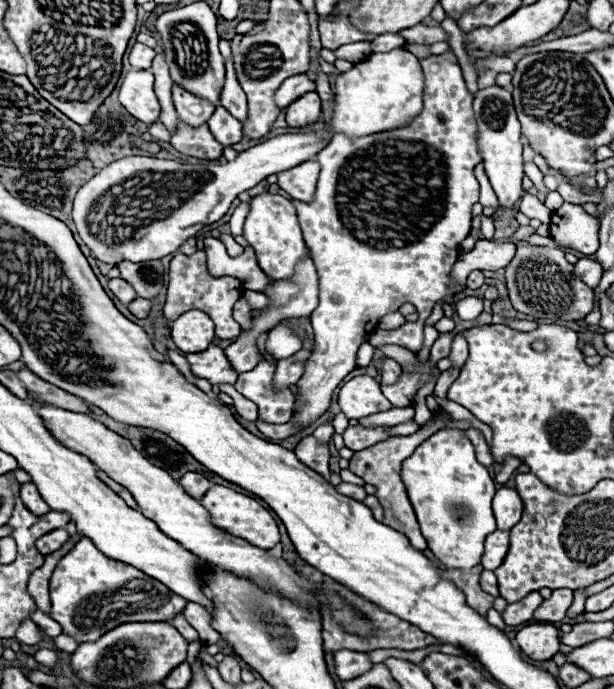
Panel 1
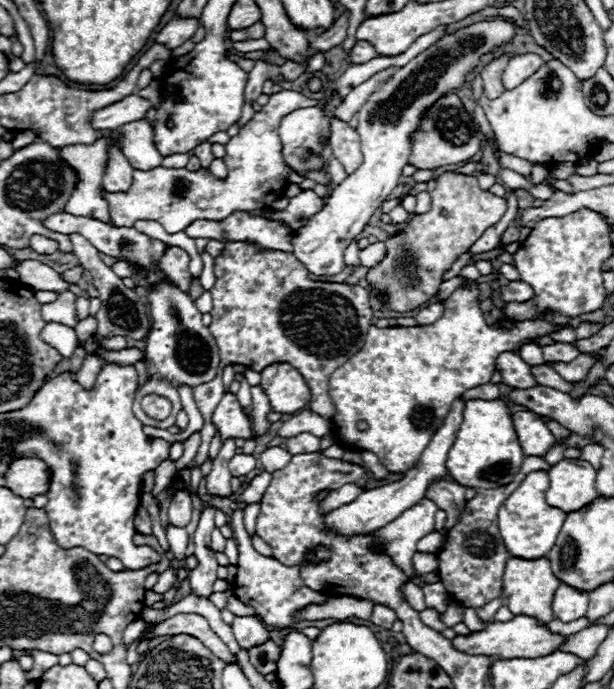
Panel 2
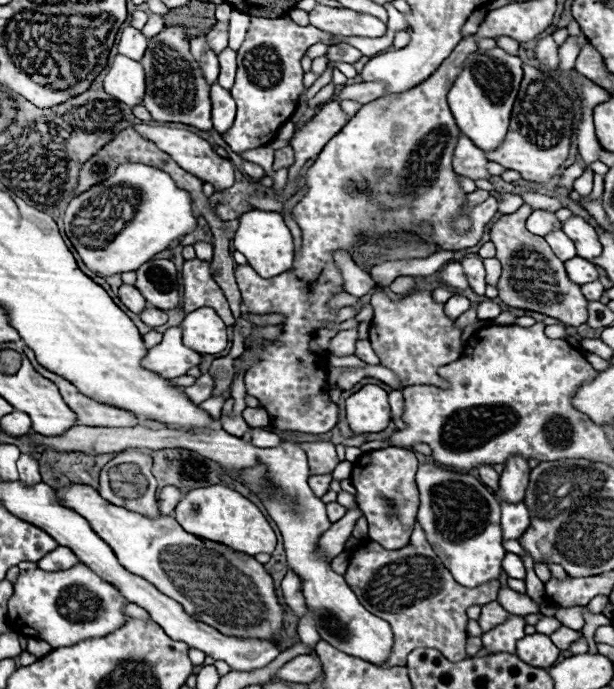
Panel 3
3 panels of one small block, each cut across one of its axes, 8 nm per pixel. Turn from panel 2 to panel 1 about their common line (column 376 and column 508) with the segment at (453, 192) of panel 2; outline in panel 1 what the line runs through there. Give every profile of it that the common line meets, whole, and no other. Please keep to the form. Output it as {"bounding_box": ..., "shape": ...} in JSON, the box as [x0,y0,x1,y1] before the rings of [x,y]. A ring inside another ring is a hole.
{"bounding_box":[504,242,594,320],"shape":[[[528,242],[516,244],[516,256],[504,268],[504,280],[508,286],[508,296],[512,306],[518,312],[530,314],[538,320],[582,320],[586,314],[594,310],[594,290],[586,286],[582,280],[580,284],[570,284],[574,280],[574,266],[566,262],[564,252],[546,246],[534,246]]]}

